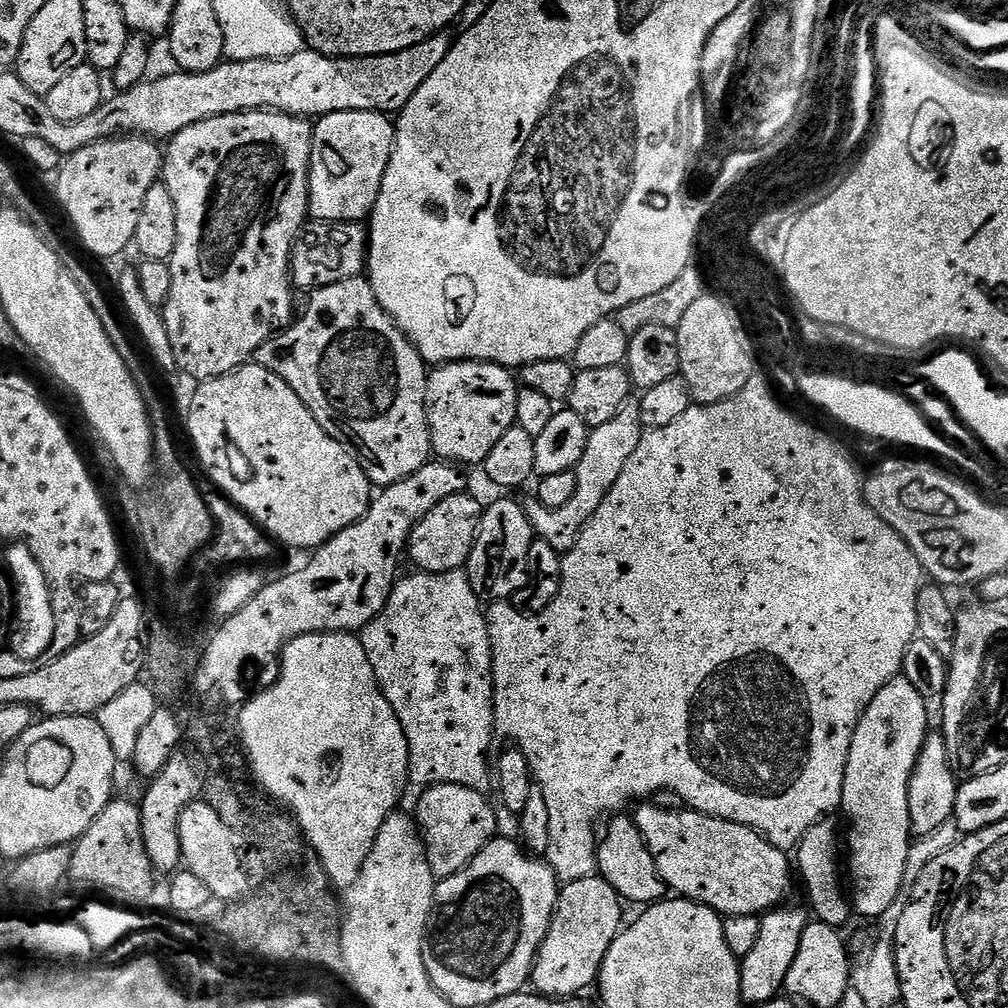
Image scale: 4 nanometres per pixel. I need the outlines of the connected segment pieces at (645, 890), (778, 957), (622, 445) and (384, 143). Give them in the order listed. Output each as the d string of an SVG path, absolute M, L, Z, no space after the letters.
M616 814L608 822L608 829L605 832L603 829L596 845L596 866L599 875L603 876L606 882L610 882L610 886L614 886L621 901L629 905L632 903L647 906L665 899L670 889L660 877L658 866L642 834L636 829L633 817L628 814Z
M781 906L771 909L760 916L762 930L758 934L758 943L750 954L739 961L740 965L740 999L745 1005L761 1006L777 999L785 991L784 983L790 966L794 966L794 957L798 954L798 946L806 926L810 923L807 911L800 908Z
M629 402L625 408L618 410L618 414L610 418L610 422L591 429L586 442L586 454L582 454L582 462L578 462L574 469L578 478L578 490L574 490L574 498L570 498L566 506L558 506L558 510L550 510L534 498L523 501L524 512L532 523L533 533L539 539L550 542L550 546L554 546L554 550L561 554L569 552L578 542L580 531L584 529L594 510L598 510L598 506L602 506L602 502L610 494L614 482L622 478L622 466L626 466L630 454L638 450L638 442L644 437L645 431L640 406L636 402Z
M335 112L329 116L319 117L312 130L312 165L308 195L311 219L316 222L367 221L371 217L373 206L378 202L382 178L386 178L386 166L390 166L395 145L396 126L385 113Z

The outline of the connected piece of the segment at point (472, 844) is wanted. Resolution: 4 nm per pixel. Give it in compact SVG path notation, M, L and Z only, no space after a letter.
M433 783L423 792L414 819L424 842L431 874L437 881L464 868L495 837L496 811L486 797L484 792L456 783Z

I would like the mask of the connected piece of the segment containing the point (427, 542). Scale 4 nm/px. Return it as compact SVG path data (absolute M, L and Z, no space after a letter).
M465 490L462 492L455 492L454 494L450 494L450 498L445 498L443 502L438 502L438 506L434 506L434 510L430 510L430 514L426 514L426 518L422 518L418 522L418 526L414 526L414 530L410 534L410 538L408 539L408 546L406 549L407 559L412 559L415 566L419 571L422 572L458 572L461 571L467 565L468 559L470 558L470 554L474 550L474 542L478 538L478 530L480 529L480 523L482 522L482 518L484 517L484 509L485 505L483 503L479 504L478 501L475 500L474 497L471 496L471 491Z

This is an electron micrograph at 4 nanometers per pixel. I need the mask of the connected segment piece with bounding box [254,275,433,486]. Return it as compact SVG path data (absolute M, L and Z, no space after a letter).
M363 275L334 286L322 286L311 293L304 313L293 319L289 328L257 350L254 360L266 370L278 374L314 414L318 426L338 443L351 450L374 486L387 486L418 471L433 455L426 414L426 386L429 365L408 341L404 331L392 321L380 305L372 284Z

